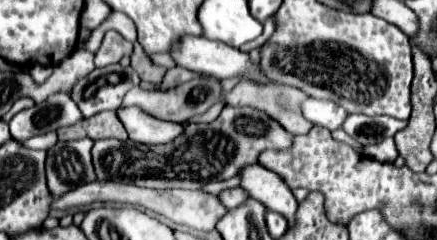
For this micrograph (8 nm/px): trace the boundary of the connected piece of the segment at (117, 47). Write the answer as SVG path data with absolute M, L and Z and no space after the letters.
M107 32L103 38L101 48L95 54L95 66L103 68L109 64L117 64L123 56L129 56L133 52L133 44L127 42L121 34L117 32Z

